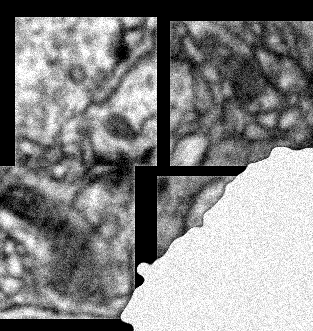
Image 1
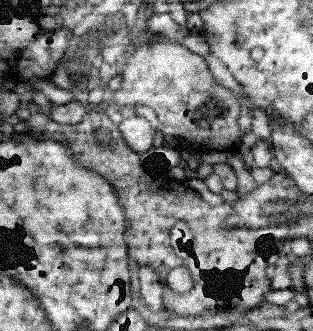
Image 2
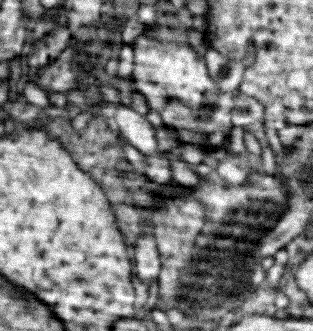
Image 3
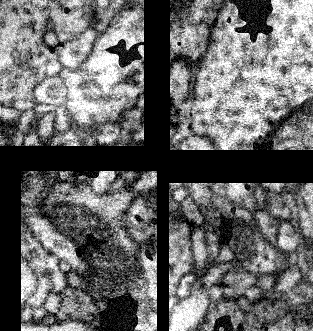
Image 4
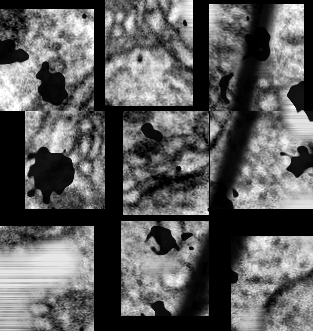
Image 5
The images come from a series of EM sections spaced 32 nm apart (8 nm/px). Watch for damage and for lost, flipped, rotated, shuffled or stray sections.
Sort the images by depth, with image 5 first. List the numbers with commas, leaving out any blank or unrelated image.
5, 2, 1, 4, 3

